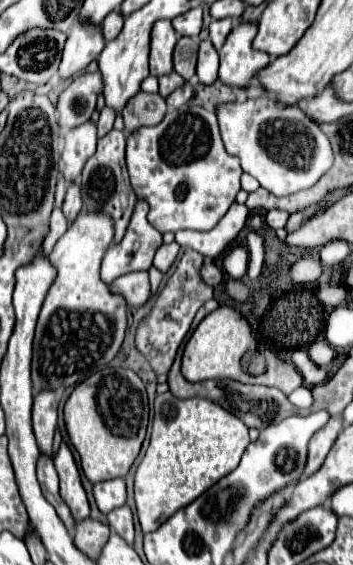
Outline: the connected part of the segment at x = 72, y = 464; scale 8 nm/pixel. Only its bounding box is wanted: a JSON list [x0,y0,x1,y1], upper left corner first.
[54,441,90,521]

